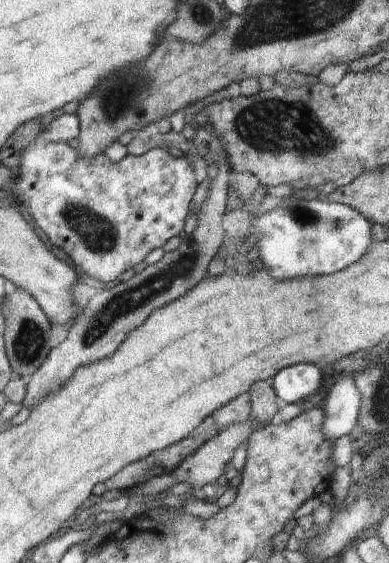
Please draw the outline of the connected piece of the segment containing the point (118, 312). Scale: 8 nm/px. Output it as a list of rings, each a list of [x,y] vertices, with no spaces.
[[[222,154],[217,161],[219,173],[211,182],[205,201],[199,205],[198,225],[194,232],[181,238],[175,250],[165,252],[155,264],[148,265],[139,274],[128,281],[122,279],[114,287],[96,293],[89,303],[79,312],[67,339],[53,348],[39,369],[27,379],[26,396],[22,407],[32,408],[48,393],[58,390],[80,365],[87,365],[115,353],[115,350],[127,334],[139,327],[150,316],[152,311],[170,304],[193,289],[202,279],[209,277],[209,262],[217,256],[220,248],[225,245],[225,230],[221,219],[227,211],[228,175],[231,171],[227,157]]]

